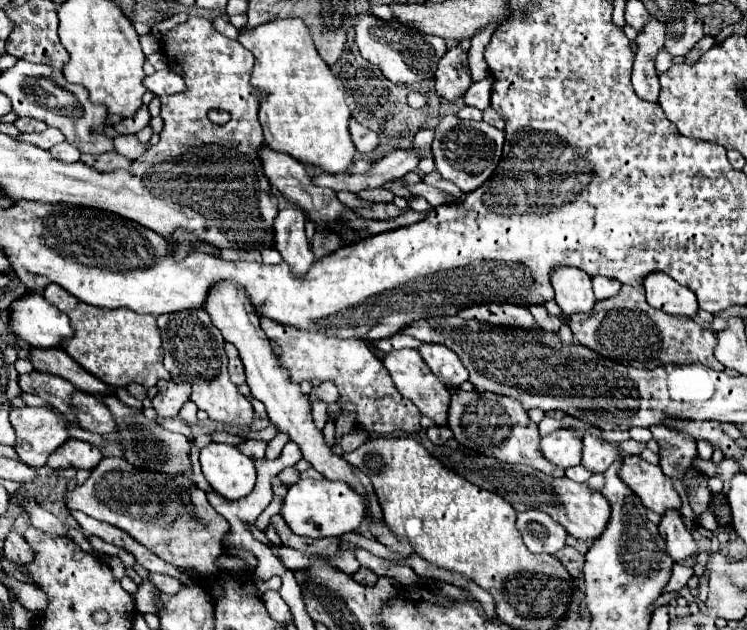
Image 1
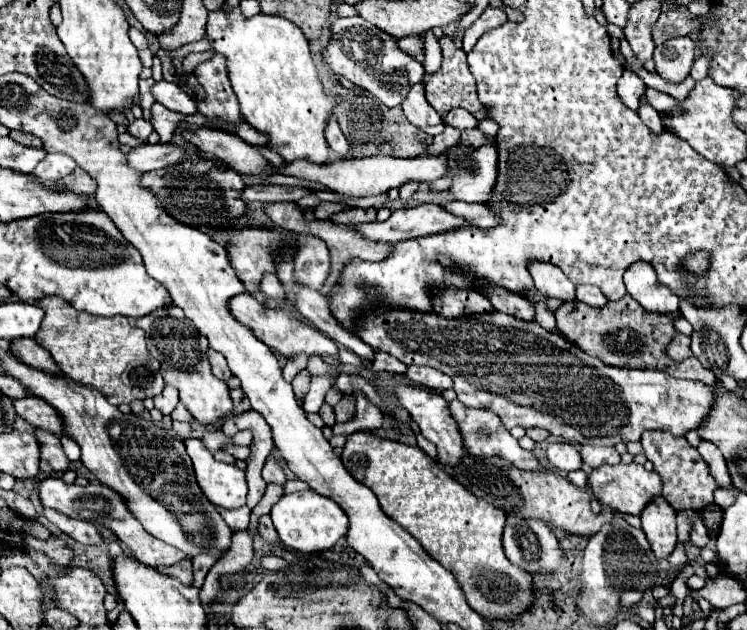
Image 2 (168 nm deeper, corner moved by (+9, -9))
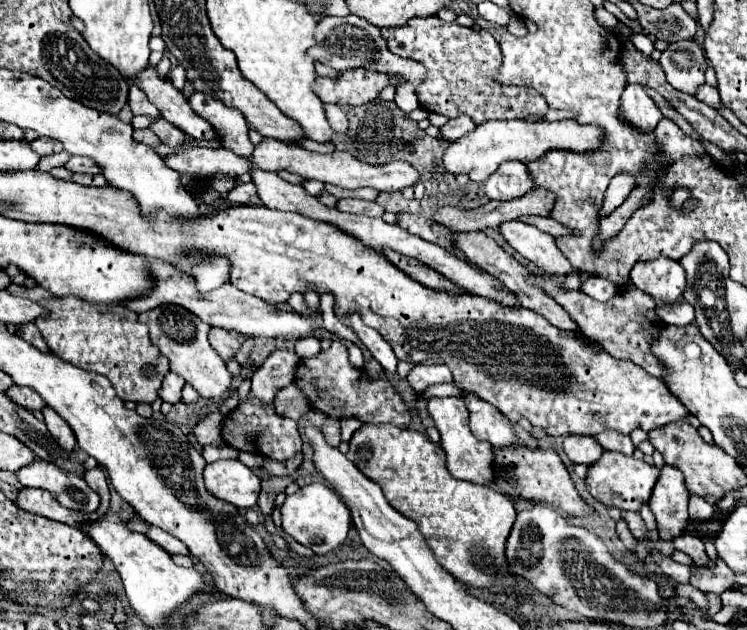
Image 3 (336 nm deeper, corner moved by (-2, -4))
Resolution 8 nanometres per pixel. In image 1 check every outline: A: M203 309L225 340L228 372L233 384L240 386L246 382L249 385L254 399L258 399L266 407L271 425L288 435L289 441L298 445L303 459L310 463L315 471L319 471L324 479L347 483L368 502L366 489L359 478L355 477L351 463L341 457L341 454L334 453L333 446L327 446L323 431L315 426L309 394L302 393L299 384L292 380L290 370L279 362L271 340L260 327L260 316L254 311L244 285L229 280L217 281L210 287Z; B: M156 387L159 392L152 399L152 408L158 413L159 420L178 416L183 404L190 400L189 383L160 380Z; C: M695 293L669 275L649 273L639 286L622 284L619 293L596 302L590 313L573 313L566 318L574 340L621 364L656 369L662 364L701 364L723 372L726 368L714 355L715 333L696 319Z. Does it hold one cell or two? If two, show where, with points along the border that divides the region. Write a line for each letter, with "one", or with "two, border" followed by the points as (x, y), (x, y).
A: two, border (225, 342), (230, 342), (236, 349), (244, 368), (246, 381)
B: one
C: two, border (642, 285), (645, 291), (645, 300), (650, 306), (659, 308), (669, 314), (695, 318)

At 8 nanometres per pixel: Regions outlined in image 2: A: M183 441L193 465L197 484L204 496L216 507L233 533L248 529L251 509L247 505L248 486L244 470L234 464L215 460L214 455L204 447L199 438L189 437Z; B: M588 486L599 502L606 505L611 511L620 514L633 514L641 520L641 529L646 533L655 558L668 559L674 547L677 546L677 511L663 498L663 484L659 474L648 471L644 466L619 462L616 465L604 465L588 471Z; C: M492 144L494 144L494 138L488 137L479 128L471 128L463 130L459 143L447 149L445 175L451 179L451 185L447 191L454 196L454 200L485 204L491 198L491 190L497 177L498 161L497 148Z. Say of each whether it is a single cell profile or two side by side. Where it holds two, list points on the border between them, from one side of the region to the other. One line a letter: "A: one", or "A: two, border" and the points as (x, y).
A: two, border (246, 505), (232, 509), (220, 505), (216, 507)
B: two, border (661, 496), (655, 497), (642, 510), (639, 517)
C: two, border (459, 143), (462, 142), (472, 146), (484, 142), (491, 144)

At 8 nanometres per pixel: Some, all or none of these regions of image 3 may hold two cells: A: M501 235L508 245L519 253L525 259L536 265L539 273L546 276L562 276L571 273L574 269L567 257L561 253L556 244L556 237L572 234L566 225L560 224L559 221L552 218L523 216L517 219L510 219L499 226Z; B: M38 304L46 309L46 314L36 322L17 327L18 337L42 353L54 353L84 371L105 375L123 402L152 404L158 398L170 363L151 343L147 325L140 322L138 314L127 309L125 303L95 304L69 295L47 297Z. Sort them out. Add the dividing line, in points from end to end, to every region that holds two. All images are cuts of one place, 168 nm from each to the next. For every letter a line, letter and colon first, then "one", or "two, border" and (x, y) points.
A: two, border (519, 219), (529, 222), (555, 237)
B: two, border (36, 322), (35, 324), (40, 335), (50, 351)

